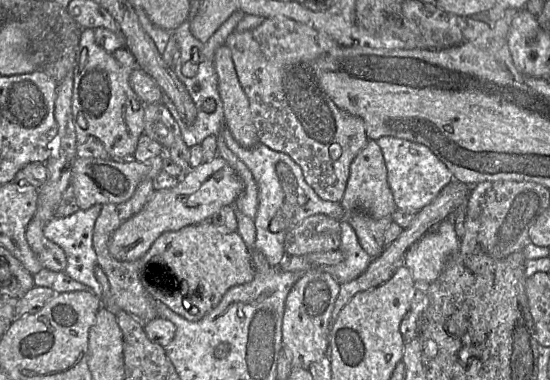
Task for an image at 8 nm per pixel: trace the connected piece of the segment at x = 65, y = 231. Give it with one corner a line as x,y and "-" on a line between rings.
94,205
87,210
79,209
68,217
53,216
43,227
43,235
58,245
65,253
67,265
64,273
73,280
88,286
99,298
103,295
103,289
94,274
97,256
93,247
93,232
101,209
102,205

